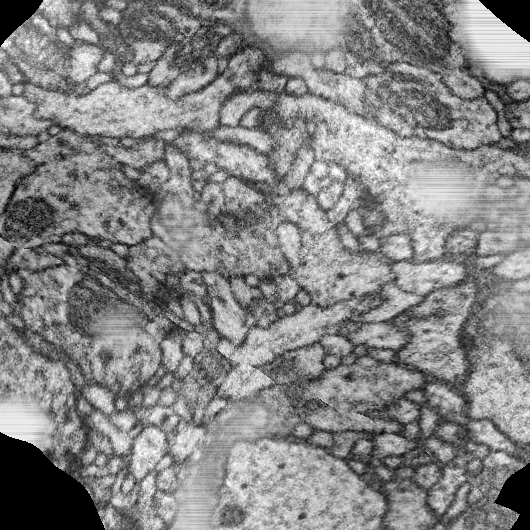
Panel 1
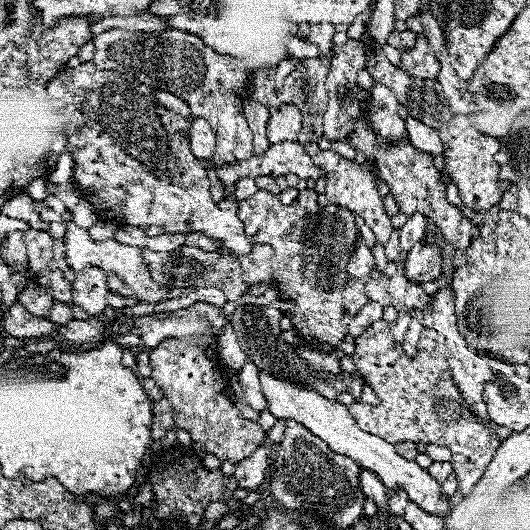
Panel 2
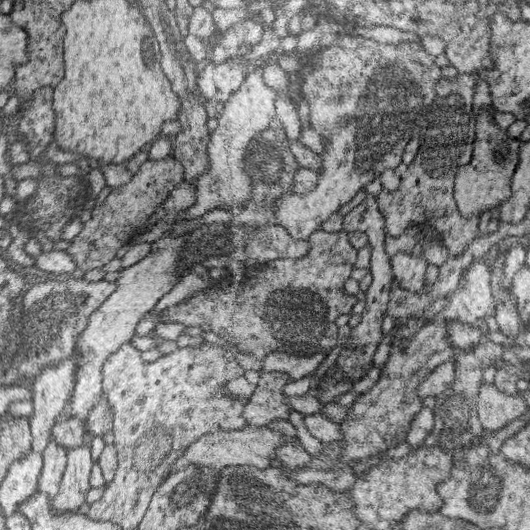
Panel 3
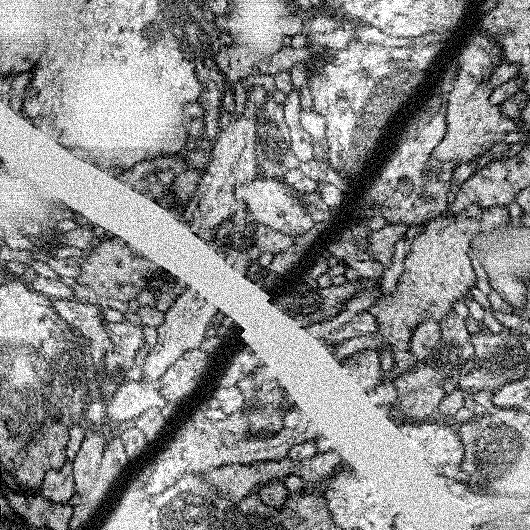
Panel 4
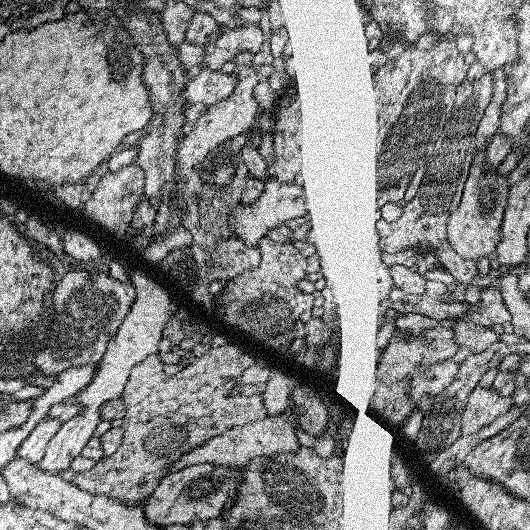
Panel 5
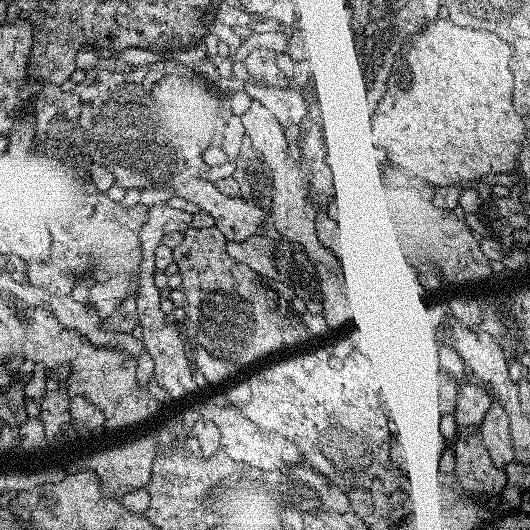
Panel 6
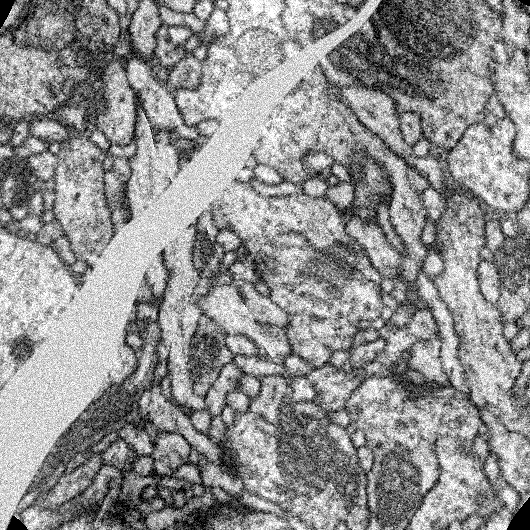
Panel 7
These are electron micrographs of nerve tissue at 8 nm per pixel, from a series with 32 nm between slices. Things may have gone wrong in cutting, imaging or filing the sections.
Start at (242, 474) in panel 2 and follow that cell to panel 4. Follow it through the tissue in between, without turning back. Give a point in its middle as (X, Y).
(50, 287)

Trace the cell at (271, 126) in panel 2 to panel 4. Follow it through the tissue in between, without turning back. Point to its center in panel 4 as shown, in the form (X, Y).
(381, 244)

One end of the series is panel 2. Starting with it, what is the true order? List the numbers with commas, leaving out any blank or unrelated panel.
2, 5, 3, 6, 7, 4, 1

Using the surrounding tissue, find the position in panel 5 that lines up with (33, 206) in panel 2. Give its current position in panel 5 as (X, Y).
(281, 30)

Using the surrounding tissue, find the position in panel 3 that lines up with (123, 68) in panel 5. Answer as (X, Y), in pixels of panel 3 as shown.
(150, 57)

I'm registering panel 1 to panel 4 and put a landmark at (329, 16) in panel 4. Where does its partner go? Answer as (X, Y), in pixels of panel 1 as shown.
(92, 429)

